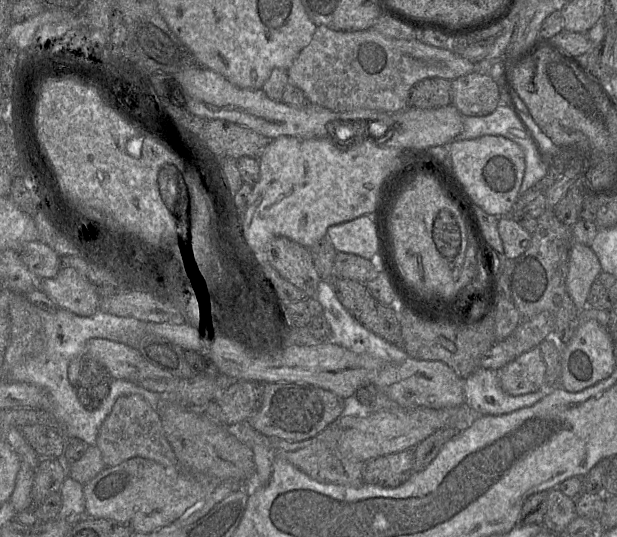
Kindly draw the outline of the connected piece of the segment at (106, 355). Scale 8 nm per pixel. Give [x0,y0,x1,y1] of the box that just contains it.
[86,338,143,381]

